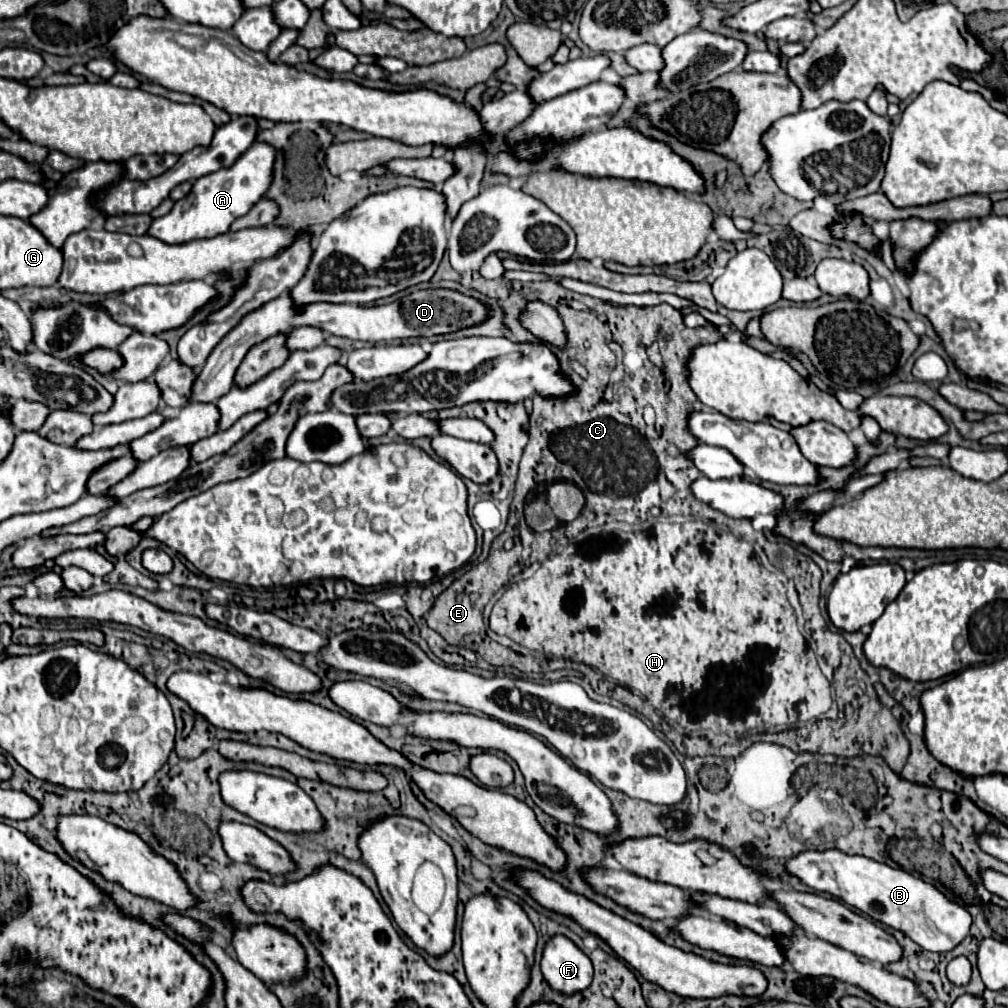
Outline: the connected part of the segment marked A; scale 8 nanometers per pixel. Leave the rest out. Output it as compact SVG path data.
M253 143L231 167L219 169L211 175L199 177L193 183L193 189L183 199L175 201L173 209L155 219L151 227L147 229L147 235L157 237L165 243L179 245L193 239L207 239L229 231L229 225L245 215L269 189L271 177L273 177L273 159L275 149L267 143Z

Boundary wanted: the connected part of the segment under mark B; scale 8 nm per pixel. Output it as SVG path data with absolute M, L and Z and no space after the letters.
M837 849L803 851L791 859L785 859L783 867L789 875L795 875L807 887L829 893L869 915L871 919L903 931L927 951L951 951L969 933L971 915L961 903L945 897L937 887L925 883L919 877L913 877L903 869L893 869L861 855L845 855Z

